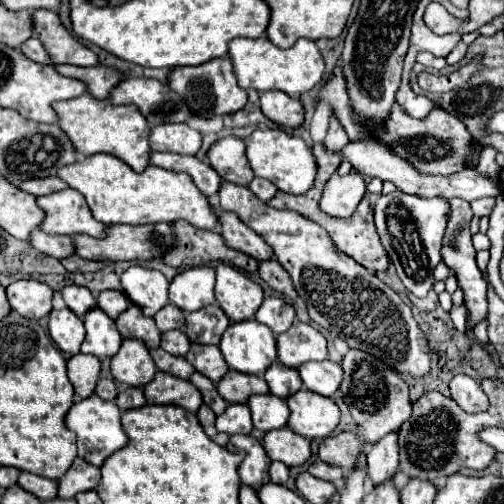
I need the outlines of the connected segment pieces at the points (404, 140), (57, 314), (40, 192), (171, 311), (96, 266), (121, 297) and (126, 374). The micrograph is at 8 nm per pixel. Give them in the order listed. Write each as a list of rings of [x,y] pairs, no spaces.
[[[397,104],[383,130],[383,142],[389,144],[399,156],[407,158],[419,172],[427,174],[455,174],[463,168],[475,168],[479,162],[481,146],[473,140],[465,124],[443,108],[433,108],[425,120],[415,120],[403,112]]]
[[[63,308],[63,310],[51,310],[49,334],[63,352],[77,354],[85,338],[85,328],[79,316],[75,316],[69,308]]]
[[[51,176],[51,178],[37,178],[37,180],[25,180],[21,182],[21,188],[33,196],[47,196],[53,194],[57,190],[65,190],[69,188],[61,178]]]
[[[167,304],[167,306],[163,306],[163,308],[155,314],[155,322],[157,322],[157,328],[159,328],[161,332],[183,330],[183,328],[185,328],[185,314],[183,314],[175,304]]]
[[[77,254],[63,258],[61,264],[67,268],[67,272],[95,272],[95,270],[101,270],[105,266],[105,262],[91,262],[91,260],[77,256]]]
[[[103,290],[97,298],[97,306],[111,318],[117,318],[127,306],[129,306],[129,300],[123,292],[119,290]]]
[[[123,340],[119,352],[111,358],[111,372],[117,382],[143,388],[153,380],[157,368],[141,340]]]

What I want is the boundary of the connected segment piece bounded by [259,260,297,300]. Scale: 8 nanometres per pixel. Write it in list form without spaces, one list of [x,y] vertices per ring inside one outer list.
[[[267,260],[259,264],[259,276],[269,284],[269,288],[273,288],[277,294],[289,298],[289,300],[297,300],[297,292],[289,280],[289,274],[285,272],[285,268],[281,268],[281,264],[277,264],[277,260]]]

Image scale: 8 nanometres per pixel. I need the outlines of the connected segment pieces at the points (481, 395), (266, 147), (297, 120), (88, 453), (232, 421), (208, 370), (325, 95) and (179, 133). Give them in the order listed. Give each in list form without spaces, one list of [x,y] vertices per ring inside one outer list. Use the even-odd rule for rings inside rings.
[[[457,374],[457,376],[451,380],[449,390],[451,390],[451,398],[453,398],[465,412],[483,412],[483,410],[487,410],[487,406],[489,406],[485,392],[481,390],[479,382],[475,382],[471,376]]]
[[[281,128],[255,130],[247,140],[247,158],[255,176],[271,180],[281,192],[289,192],[289,194],[307,192],[313,186],[317,176],[315,174],[317,162],[313,160],[311,148],[303,142],[303,138],[291,136]]]
[[[263,92],[261,110],[271,122],[285,128],[299,128],[305,116],[303,104],[297,98],[285,96],[285,92]]]
[[[91,394],[85,400],[79,400],[71,406],[71,410],[65,416],[65,426],[77,434],[77,444],[79,444],[79,458],[87,460],[93,466],[101,466],[105,462],[107,456],[115,454],[117,450],[121,450],[127,444],[127,436],[121,430],[121,422],[119,422],[119,408],[113,402],[101,400],[97,394]],[[87,444],[91,444],[93,448],[89,450]]]
[[[229,404],[223,414],[217,416],[217,430],[229,436],[233,434],[249,434],[253,428],[251,412],[247,404]]]
[[[191,344],[191,350],[185,356],[197,372],[213,380],[215,384],[227,374],[229,366],[225,360],[221,360],[219,346],[203,346],[203,344]]]
[[[337,66],[333,70],[333,74],[329,76],[329,82],[323,86],[323,90],[319,92],[319,98],[321,100],[327,100],[333,108],[333,112],[337,114],[337,118],[341,120],[345,132],[349,134],[351,140],[357,140],[365,128],[361,128],[355,118],[353,118],[353,110],[349,108],[349,96],[347,96],[347,90],[345,90],[345,78],[343,78],[343,72],[341,68]]]
[[[161,124],[151,128],[151,150],[195,156],[203,144],[201,132],[187,124]]]

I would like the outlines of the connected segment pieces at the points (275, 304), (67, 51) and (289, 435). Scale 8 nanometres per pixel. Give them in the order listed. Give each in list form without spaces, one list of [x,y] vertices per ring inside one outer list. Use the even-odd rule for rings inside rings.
[[[271,296],[271,298],[265,298],[261,308],[257,310],[255,318],[269,326],[273,334],[281,334],[285,330],[289,330],[289,326],[293,324],[295,320],[295,310],[289,302],[285,302],[283,298],[277,298],[277,296]]]
[[[35,10],[33,12],[35,36],[45,44],[53,64],[75,64],[75,66],[95,66],[99,58],[93,50],[83,46],[59,20],[57,12]]]
[[[287,426],[267,432],[263,438],[263,448],[271,460],[279,460],[287,466],[301,466],[311,456],[309,440],[297,436]]]

